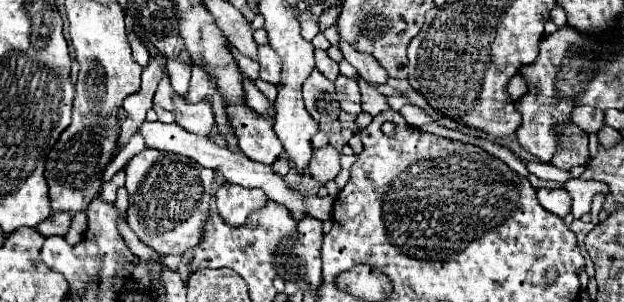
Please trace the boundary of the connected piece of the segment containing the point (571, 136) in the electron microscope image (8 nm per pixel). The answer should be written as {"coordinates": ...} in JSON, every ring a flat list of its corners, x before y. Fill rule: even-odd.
{"coordinates":[[562,124,562,148,554,154,552,164,560,170,570,170,574,166,584,166,588,160,588,134,576,124]]}

